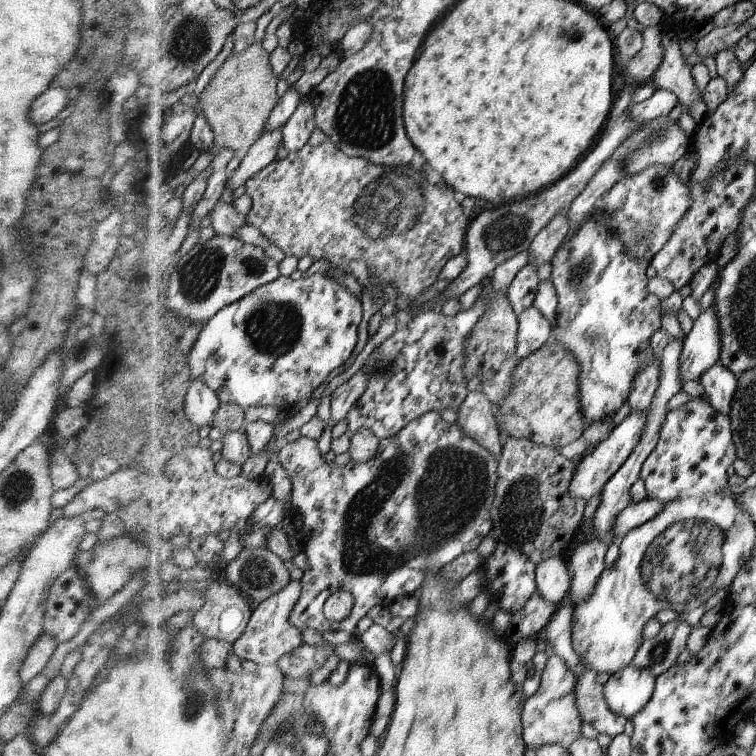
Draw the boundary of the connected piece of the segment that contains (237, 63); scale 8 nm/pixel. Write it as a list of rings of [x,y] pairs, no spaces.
[[[254,43],[241,53],[233,52],[200,94],[203,112],[215,132],[216,147],[252,148],[266,134],[268,121],[278,106],[280,77],[272,66],[271,53]]]

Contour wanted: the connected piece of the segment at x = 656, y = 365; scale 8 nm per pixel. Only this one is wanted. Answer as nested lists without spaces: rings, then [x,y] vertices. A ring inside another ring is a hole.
[[[653,354],[653,362],[649,367],[642,368],[642,374],[639,374],[633,390],[629,394],[629,404],[632,411],[646,413],[651,405],[655,390],[659,383],[660,357]]]

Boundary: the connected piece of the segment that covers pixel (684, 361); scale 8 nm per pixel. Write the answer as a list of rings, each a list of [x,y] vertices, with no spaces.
[[[710,306],[695,321],[687,323],[688,330],[683,340],[679,366],[682,385],[690,382],[690,380],[698,381],[703,376],[703,373],[706,373],[718,363],[718,359],[721,357],[720,323],[718,322],[715,308]]]

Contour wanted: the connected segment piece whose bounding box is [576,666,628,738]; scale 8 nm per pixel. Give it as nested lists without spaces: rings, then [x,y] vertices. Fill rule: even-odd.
[[[585,666],[580,682],[576,685],[579,714],[584,721],[593,724],[599,733],[604,732],[614,738],[624,732],[624,724],[628,719],[616,714],[606,704],[603,686],[600,686],[595,678],[596,672]]]

